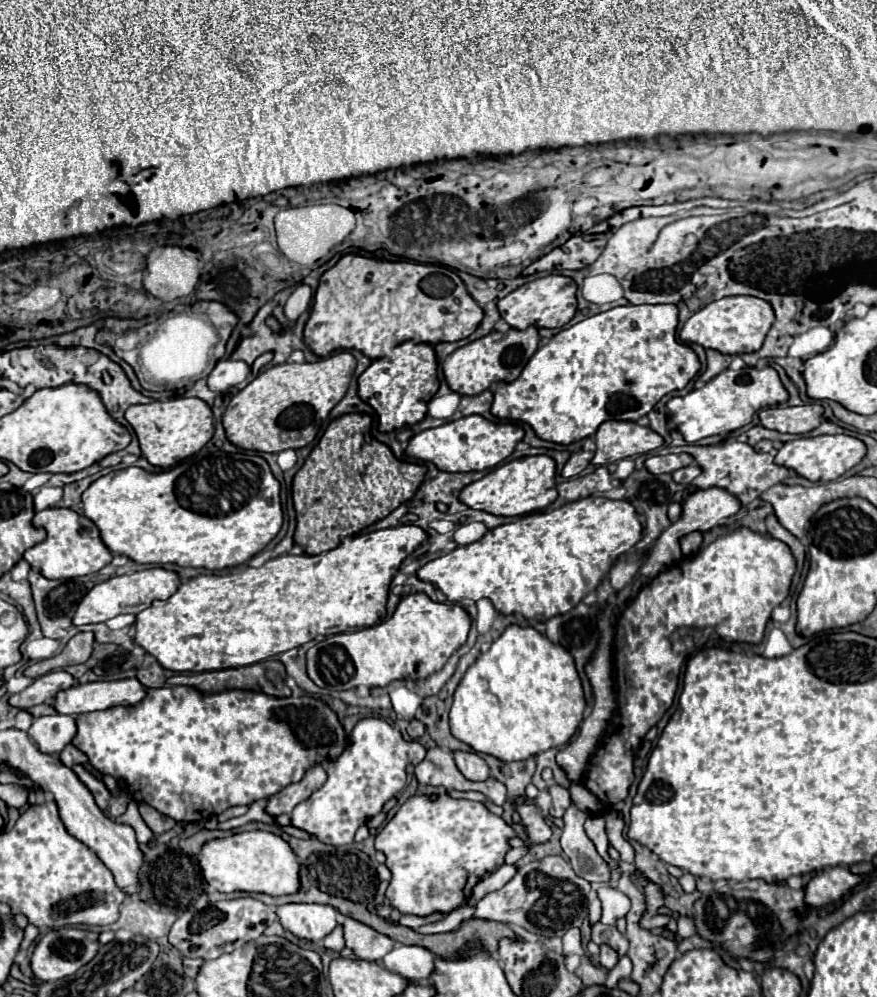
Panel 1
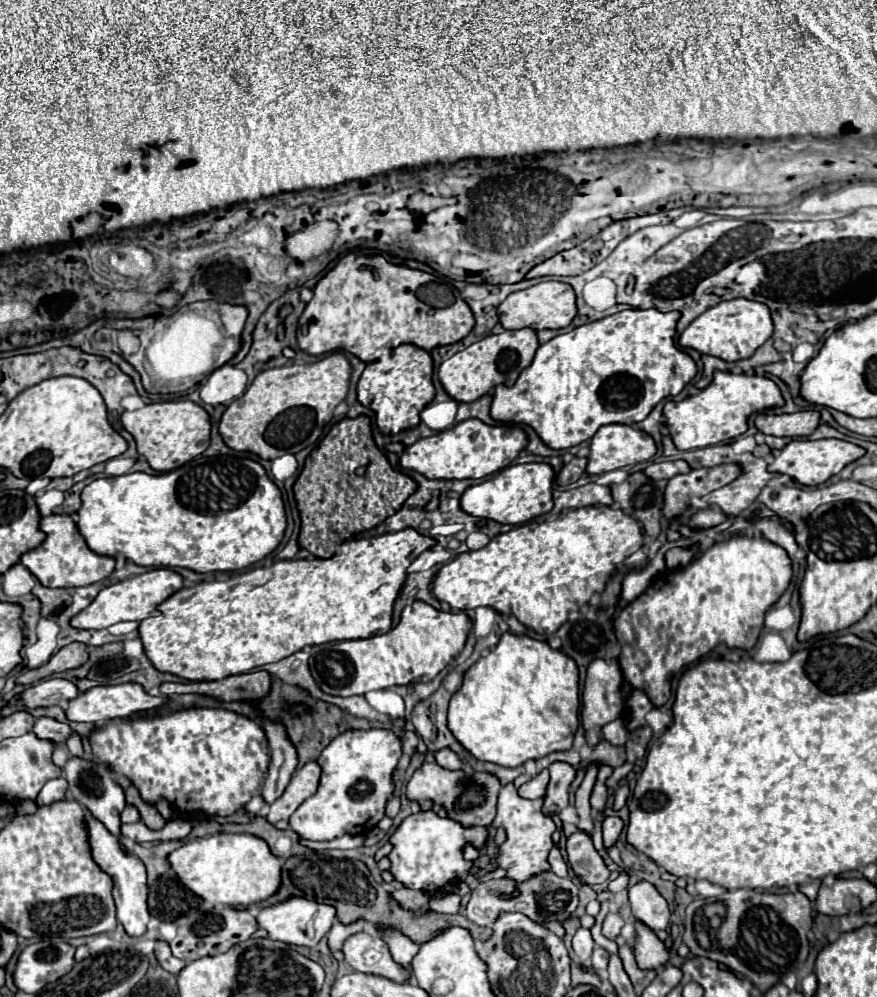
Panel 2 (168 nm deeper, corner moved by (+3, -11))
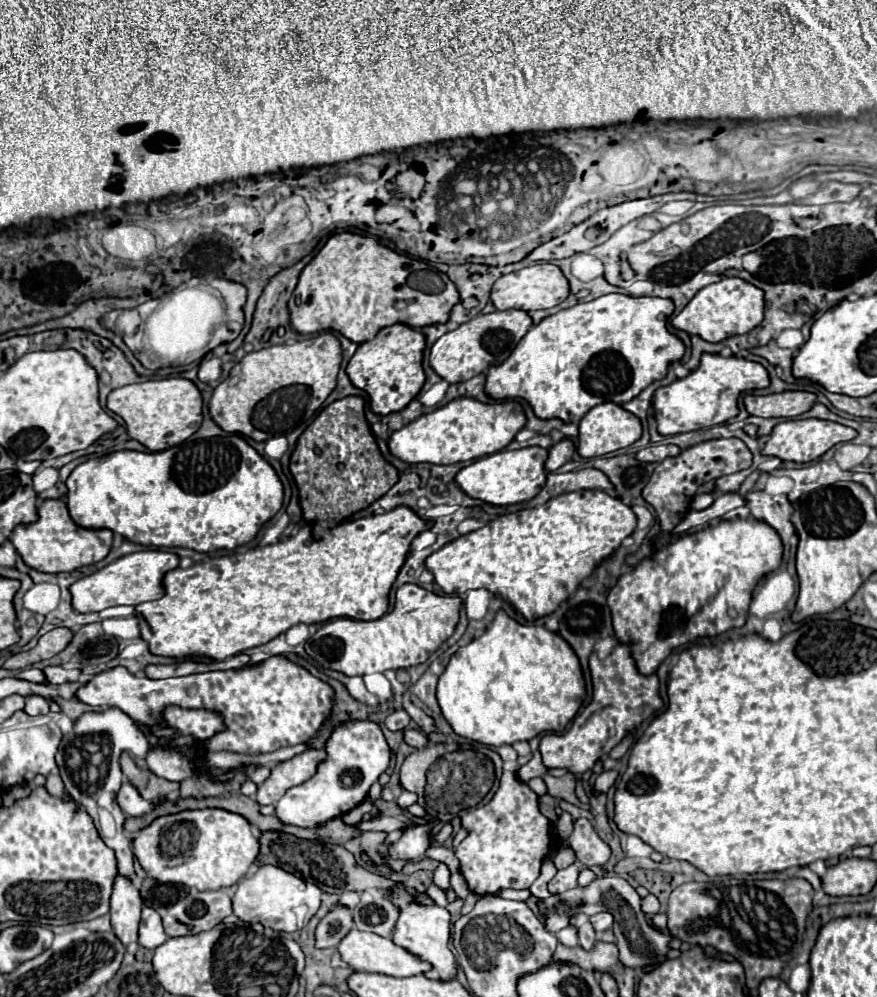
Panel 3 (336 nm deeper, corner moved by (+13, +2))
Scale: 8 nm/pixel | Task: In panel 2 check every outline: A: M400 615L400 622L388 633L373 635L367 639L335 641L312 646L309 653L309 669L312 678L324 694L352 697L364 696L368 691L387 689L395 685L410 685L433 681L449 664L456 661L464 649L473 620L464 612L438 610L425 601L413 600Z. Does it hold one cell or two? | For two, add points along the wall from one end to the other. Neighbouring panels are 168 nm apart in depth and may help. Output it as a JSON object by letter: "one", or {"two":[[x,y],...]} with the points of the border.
{"A":"one"}

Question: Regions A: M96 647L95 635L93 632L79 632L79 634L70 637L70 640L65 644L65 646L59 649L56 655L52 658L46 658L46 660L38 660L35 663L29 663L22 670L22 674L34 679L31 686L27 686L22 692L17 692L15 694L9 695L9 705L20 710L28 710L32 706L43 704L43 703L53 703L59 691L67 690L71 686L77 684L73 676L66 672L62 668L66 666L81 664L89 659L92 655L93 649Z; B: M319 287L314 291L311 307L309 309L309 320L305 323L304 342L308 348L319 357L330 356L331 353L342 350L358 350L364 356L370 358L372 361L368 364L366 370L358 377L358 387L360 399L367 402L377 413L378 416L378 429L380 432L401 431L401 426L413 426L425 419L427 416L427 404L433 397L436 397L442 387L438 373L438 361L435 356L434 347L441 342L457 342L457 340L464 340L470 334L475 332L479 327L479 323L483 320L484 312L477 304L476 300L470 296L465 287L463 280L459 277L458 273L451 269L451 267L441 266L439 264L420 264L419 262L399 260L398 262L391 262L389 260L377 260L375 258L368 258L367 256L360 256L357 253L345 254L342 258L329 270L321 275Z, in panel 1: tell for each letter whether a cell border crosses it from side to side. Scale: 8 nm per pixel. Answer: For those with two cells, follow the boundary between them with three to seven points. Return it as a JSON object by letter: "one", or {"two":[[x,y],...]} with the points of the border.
{"A":{"two":[[61,669],[54,669],[34,679]]},"B":{"two":[[434,346],[430,343],[406,339],[386,355],[372,360]]}}

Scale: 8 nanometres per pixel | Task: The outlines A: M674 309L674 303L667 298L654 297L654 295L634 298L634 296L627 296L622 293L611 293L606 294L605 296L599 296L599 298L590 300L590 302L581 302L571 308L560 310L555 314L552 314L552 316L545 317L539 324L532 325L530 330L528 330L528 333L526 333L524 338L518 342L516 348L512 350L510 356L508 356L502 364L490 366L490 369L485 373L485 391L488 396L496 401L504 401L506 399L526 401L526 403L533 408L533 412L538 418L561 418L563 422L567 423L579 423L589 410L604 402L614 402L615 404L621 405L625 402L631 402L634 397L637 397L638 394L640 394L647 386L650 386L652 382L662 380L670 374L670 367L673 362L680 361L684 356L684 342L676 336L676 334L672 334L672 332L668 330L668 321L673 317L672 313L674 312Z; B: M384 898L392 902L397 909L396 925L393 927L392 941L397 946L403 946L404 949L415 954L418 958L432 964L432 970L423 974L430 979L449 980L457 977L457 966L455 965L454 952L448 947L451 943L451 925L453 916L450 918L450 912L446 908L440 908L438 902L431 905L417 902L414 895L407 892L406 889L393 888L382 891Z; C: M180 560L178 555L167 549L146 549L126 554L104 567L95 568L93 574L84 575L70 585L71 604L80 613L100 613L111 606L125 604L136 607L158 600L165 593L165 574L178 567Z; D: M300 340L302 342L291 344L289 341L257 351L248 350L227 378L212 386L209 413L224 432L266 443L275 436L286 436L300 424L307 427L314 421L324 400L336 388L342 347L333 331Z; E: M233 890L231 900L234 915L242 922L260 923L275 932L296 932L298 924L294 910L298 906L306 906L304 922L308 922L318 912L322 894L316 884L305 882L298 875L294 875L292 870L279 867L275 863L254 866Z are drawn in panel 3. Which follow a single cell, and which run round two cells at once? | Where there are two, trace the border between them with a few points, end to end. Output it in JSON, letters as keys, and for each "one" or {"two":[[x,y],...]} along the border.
{"A":"one","B":"one","C":"one","D":"one","E":"one"}

